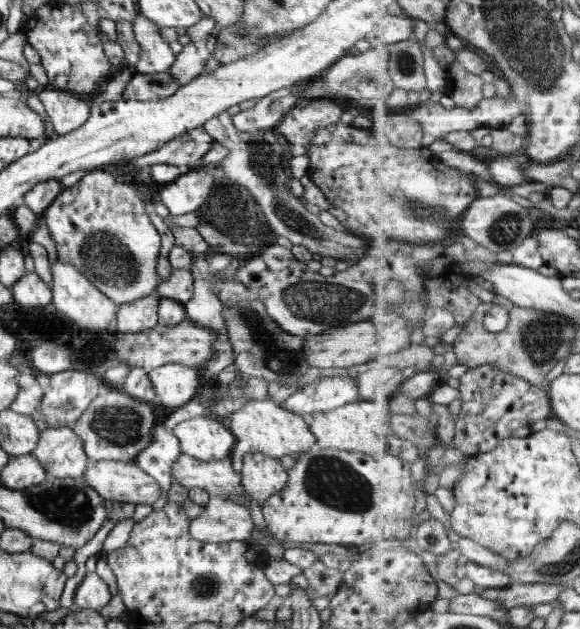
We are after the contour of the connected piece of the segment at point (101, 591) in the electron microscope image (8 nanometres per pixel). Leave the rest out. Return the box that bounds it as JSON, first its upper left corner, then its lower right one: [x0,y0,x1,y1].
[74,572,111,611]

